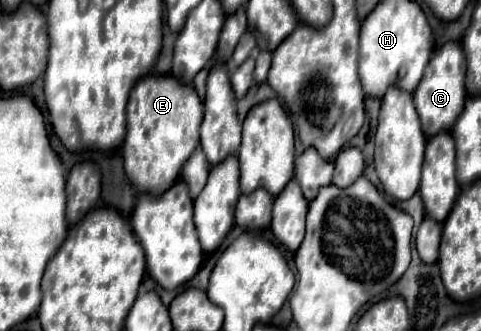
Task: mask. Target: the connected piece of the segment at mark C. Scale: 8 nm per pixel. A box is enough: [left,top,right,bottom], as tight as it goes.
[413,41,465,137]

